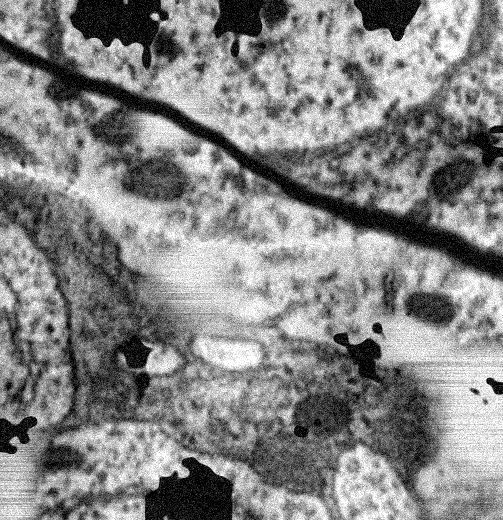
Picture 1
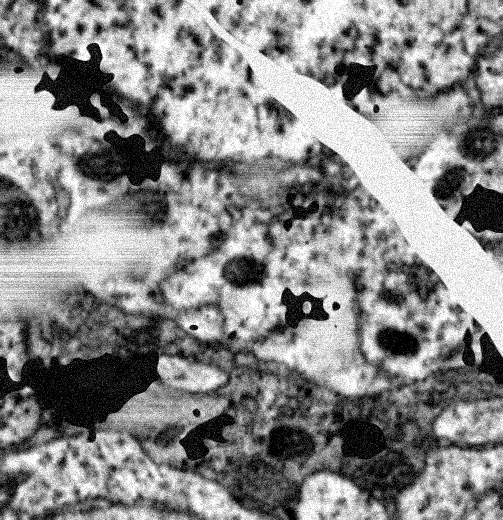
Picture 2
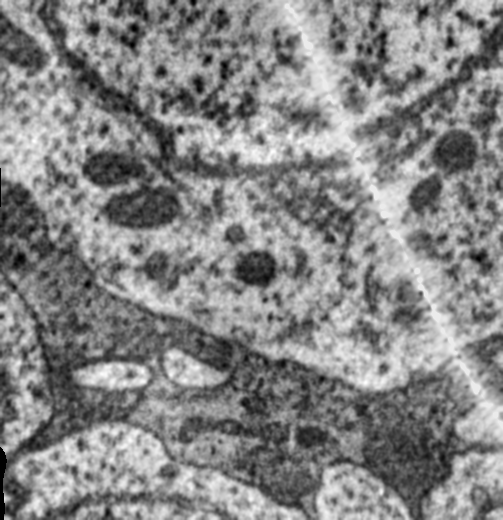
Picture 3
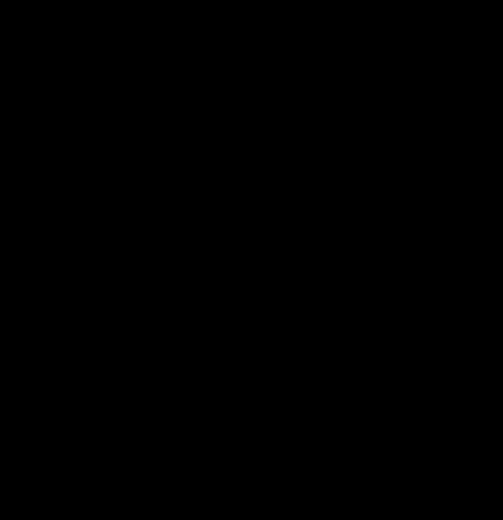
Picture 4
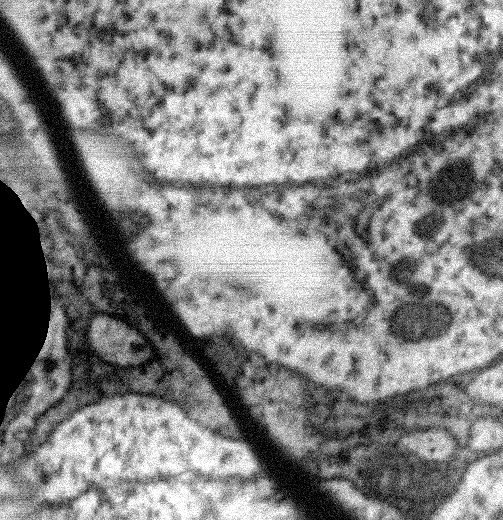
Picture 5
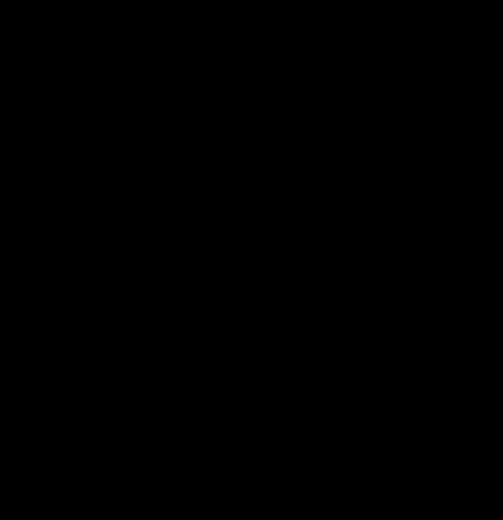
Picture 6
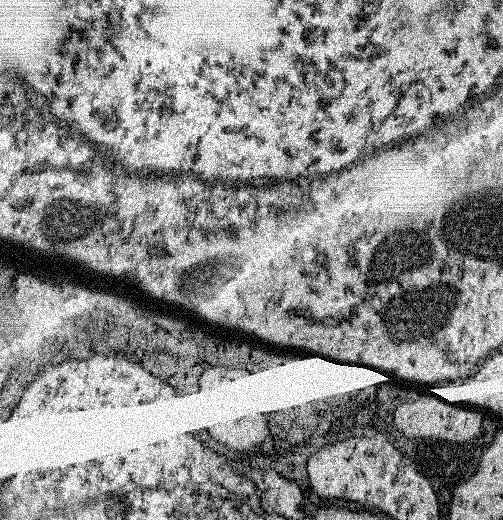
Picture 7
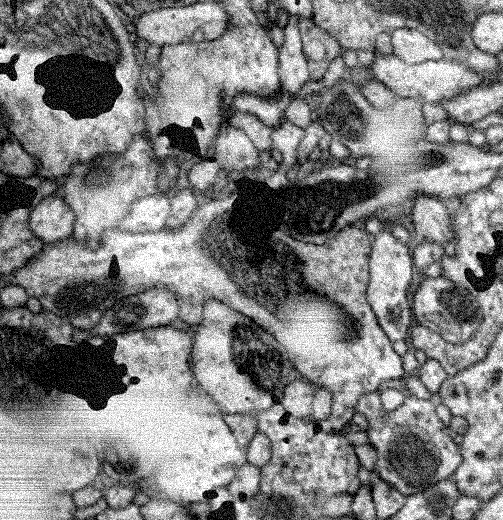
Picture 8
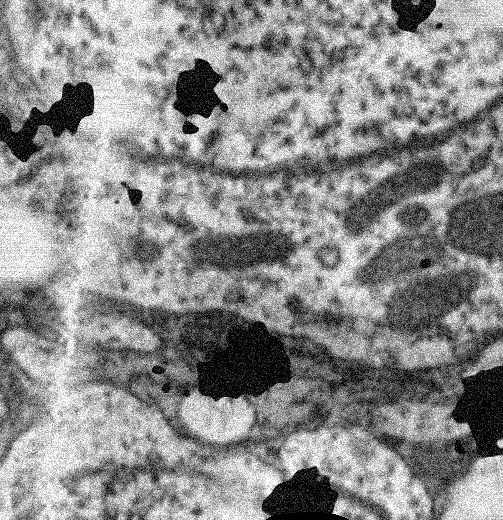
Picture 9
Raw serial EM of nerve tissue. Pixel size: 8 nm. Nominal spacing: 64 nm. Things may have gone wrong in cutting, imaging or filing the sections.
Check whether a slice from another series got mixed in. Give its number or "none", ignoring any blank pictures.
8

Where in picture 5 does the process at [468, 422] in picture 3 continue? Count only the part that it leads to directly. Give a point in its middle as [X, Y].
[487, 434]

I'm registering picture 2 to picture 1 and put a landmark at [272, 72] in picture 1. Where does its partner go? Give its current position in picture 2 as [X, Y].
[302, 46]

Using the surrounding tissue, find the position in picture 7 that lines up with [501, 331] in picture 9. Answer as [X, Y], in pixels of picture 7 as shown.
[499, 348]

